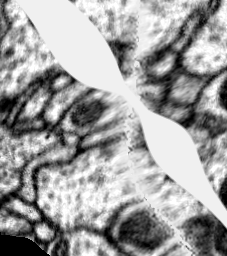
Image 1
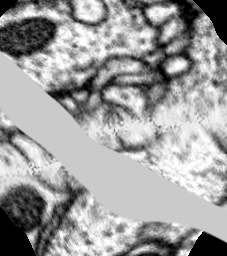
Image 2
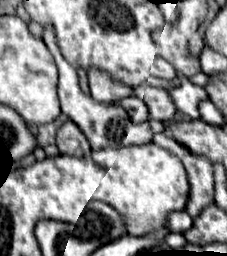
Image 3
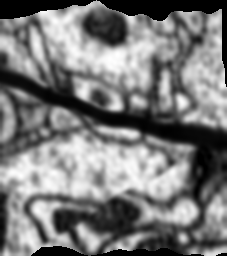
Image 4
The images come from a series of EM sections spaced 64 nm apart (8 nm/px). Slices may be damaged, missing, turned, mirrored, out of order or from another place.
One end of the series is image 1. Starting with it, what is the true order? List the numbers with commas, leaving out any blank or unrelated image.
1, 2, 3, 4

